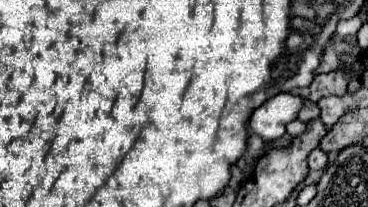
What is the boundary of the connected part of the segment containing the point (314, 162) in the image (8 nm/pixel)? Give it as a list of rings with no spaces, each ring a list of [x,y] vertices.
[[[315,148],[311,154],[309,154],[309,168],[311,170],[323,170],[327,166],[327,154],[319,148]]]

